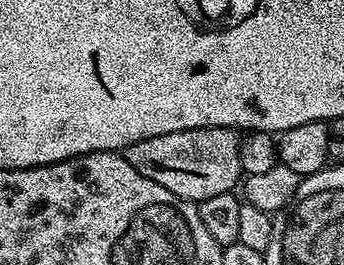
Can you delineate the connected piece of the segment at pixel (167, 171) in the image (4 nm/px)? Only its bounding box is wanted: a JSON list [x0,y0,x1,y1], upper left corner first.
[124,128,244,202]

